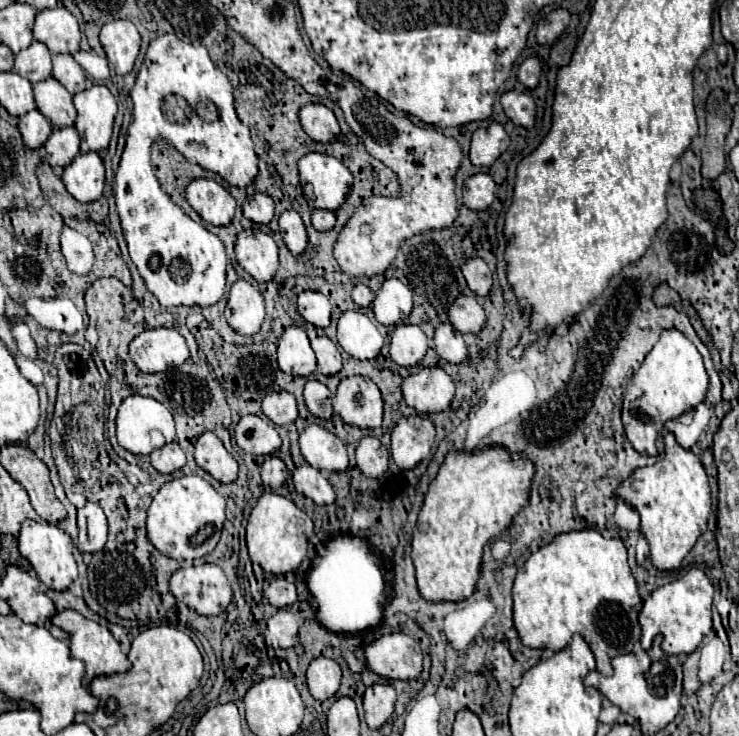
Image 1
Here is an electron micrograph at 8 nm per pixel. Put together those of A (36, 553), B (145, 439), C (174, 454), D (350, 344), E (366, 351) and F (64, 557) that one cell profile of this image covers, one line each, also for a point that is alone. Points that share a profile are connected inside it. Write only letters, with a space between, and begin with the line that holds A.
A F
B
C
D E

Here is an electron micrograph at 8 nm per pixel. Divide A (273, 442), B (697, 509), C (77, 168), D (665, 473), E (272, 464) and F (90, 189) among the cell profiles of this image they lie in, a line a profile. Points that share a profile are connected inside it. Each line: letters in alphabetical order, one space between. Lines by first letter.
A
B D
C F
E

